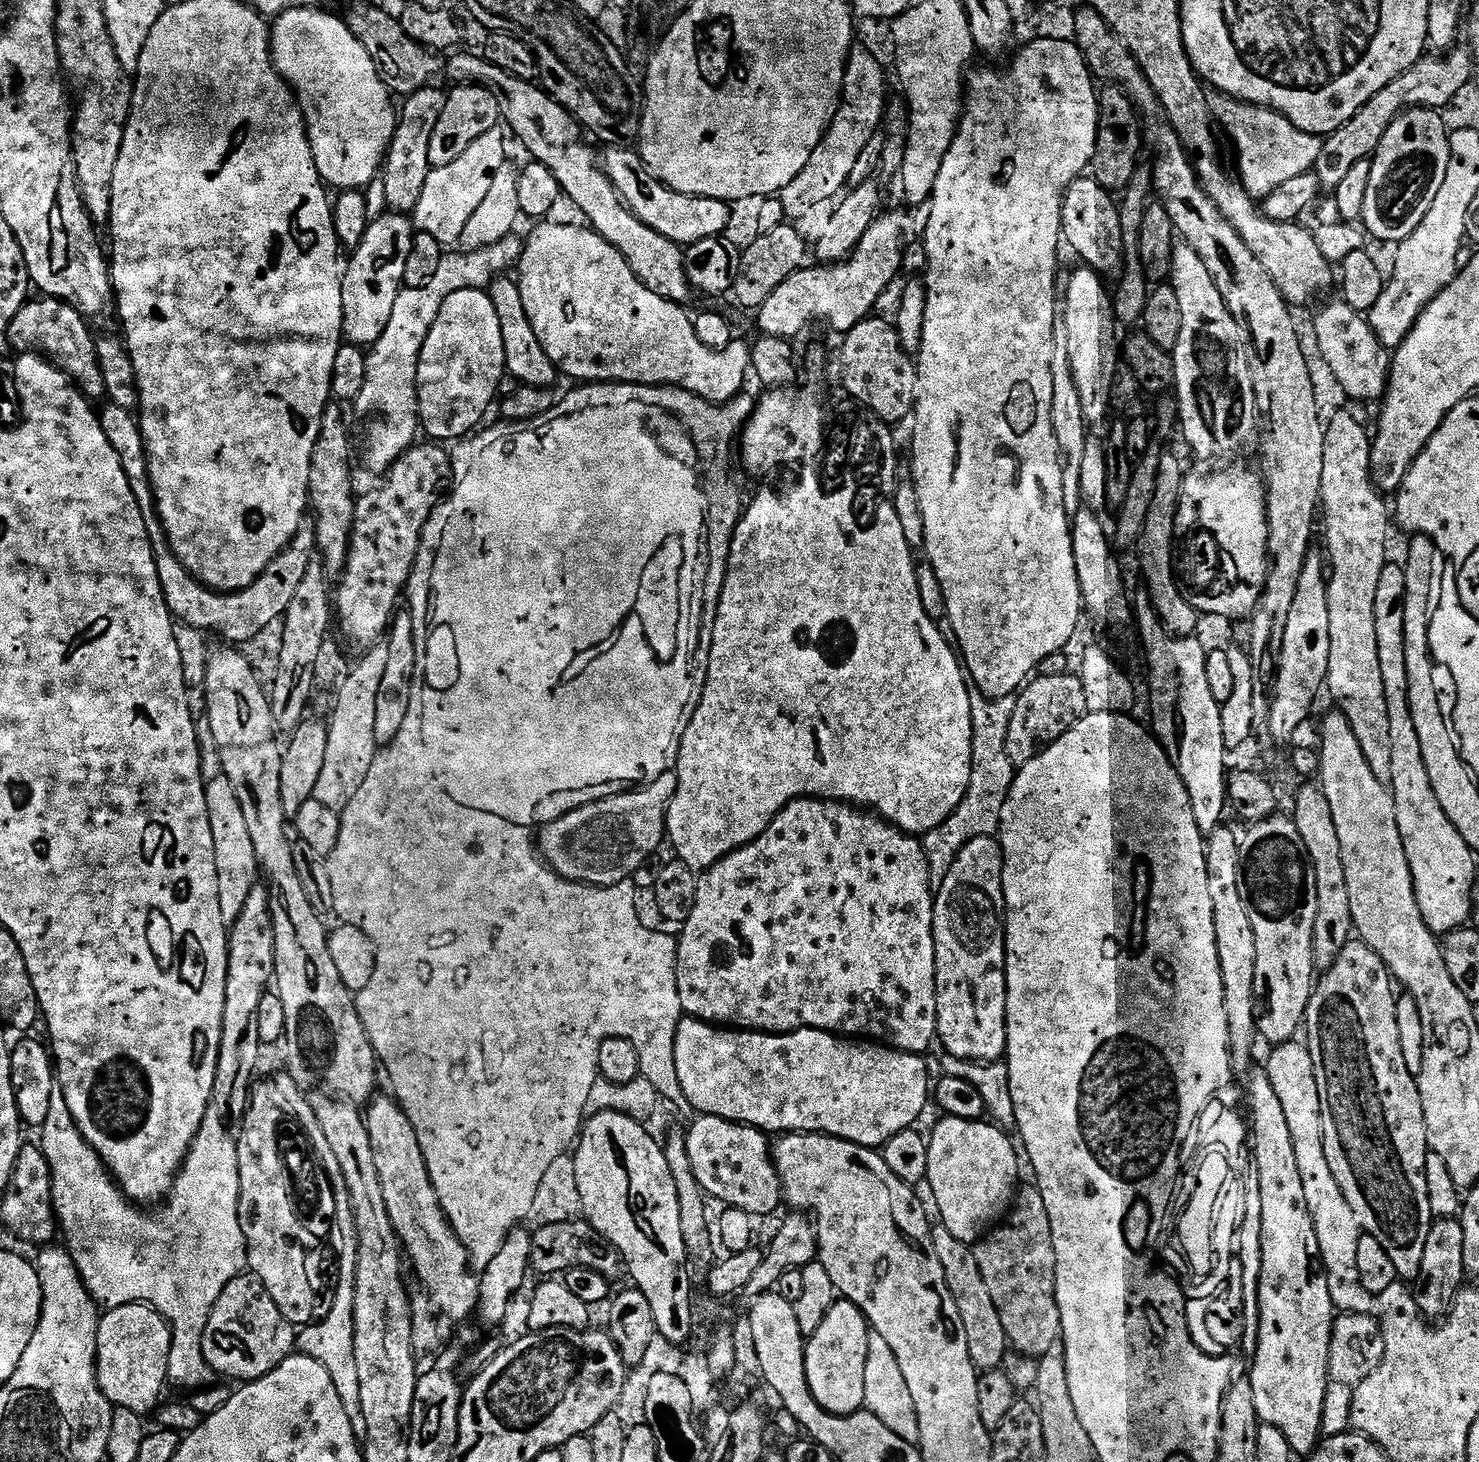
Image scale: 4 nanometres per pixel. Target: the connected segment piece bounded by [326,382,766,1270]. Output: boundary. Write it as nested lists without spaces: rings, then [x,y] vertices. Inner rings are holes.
[[[610,382],[610,383],[602,383],[602,384],[590,384],[590,383],[585,383],[585,384],[584,384],[584,385],[583,385],[583,386],[580,386],[580,387],[577,387],[577,388],[580,388],[580,389],[578,389],[578,390],[577,390],[577,392],[572,392],[572,393],[570,393],[570,394],[569,394],[569,396],[567,396],[567,395],[565,395],[565,396],[564,396],[564,397],[563,397],[563,400],[562,400],[562,407],[561,407],[561,408],[560,408],[560,409],[559,409],[559,411],[557,411],[557,412],[556,412],[556,413],[555,413],[555,414],[552,414],[552,415],[546,415],[546,416],[539,416],[539,418],[537,418],[537,420],[518,420],[518,421],[515,421],[515,422],[499,422],[499,423],[500,423],[500,424],[496,424],[496,425],[494,425],[494,426],[493,426],[493,428],[488,428],[488,429],[486,429],[486,428],[487,428],[487,427],[485,427],[485,428],[484,428],[484,429],[483,429],[483,430],[480,430],[480,431],[477,431],[477,432],[476,432],[476,433],[475,433],[475,434],[472,434],[472,435],[469,435],[469,436],[468,436],[468,437],[467,437],[467,438],[465,438],[465,439],[463,439],[463,440],[461,440],[461,441],[459,441],[459,442],[458,442],[458,443],[457,443],[457,444],[456,444],[456,445],[455,445],[455,446],[454,446],[454,447],[453,447],[453,448],[455,448],[455,449],[454,449],[454,450],[453,450],[453,449],[451,449],[451,452],[450,452],[450,466],[451,466],[451,468],[452,468],[452,467],[453,467],[453,468],[454,468],[454,470],[455,470],[455,472],[456,472],[456,473],[458,473],[458,474],[460,474],[460,473],[462,473],[462,474],[461,474],[461,476],[460,476],[460,477],[458,477],[458,478],[457,478],[457,480],[456,480],[456,488],[455,488],[455,489],[454,489],[454,490],[453,490],[453,492],[452,492],[452,494],[451,494],[451,495],[450,495],[450,496],[449,496],[449,497],[448,497],[448,498],[446,498],[446,499],[444,499],[444,497],[443,497],[443,498],[442,498],[442,499],[441,499],[441,500],[440,500],[440,501],[437,501],[437,504],[436,504],[436,506],[435,506],[435,509],[434,509],[434,510],[433,510],[433,512],[432,512],[432,514],[431,514],[431,518],[430,518],[430,519],[428,519],[428,521],[427,521],[427,522],[426,522],[426,526],[425,526],[425,527],[424,527],[424,533],[423,533],[423,534],[422,534],[422,539],[424,539],[424,550],[426,550],[426,553],[427,553],[427,552],[428,552],[428,548],[430,548],[430,550],[434,550],[434,551],[435,551],[435,553],[436,553],[436,558],[437,558],[437,561],[436,561],[436,562],[435,562],[435,563],[434,563],[434,594],[435,594],[435,595],[436,595],[436,597],[435,597],[435,598],[434,598],[434,635],[433,635],[433,636],[430,636],[430,640],[426,640],[426,642],[424,642],[424,664],[423,664],[423,666],[422,666],[422,667],[420,667],[420,668],[419,668],[419,669],[418,669],[418,671],[417,671],[417,672],[416,672],[416,674],[415,674],[415,678],[414,678],[414,680],[413,680],[413,682],[412,682],[412,691],[413,691],[413,693],[412,693],[412,695],[411,695],[411,696],[410,696],[410,707],[409,707],[409,709],[408,709],[408,710],[407,710],[407,714],[406,714],[406,722],[402,722],[402,730],[398,730],[398,738],[394,738],[394,739],[393,739],[393,740],[391,740],[391,741],[390,741],[390,742],[389,742],[389,744],[388,744],[388,745],[387,745],[387,746],[384,746],[384,747],[381,747],[381,748],[380,748],[380,749],[379,749],[379,751],[377,751],[377,753],[376,753],[376,757],[375,757],[375,758],[374,758],[374,762],[373,762],[373,763],[372,763],[372,764],[371,764],[371,766],[370,766],[370,771],[369,771],[369,772],[368,772],[368,773],[366,773],[366,778],[365,778],[365,779],[364,779],[364,781],[363,781],[363,782],[362,782],[362,786],[361,786],[361,788],[360,788],[360,789],[358,789],[358,794],[354,794],[354,798],[350,798],[350,802],[349,802],[349,803],[348,803],[348,804],[347,804],[347,806],[345,806],[345,807],[344,807],[344,811],[343,811],[343,812],[341,812],[341,813],[340,813],[340,829],[339,829],[339,830],[338,830],[338,846],[337,846],[337,847],[336,847],[336,849],[334,849],[334,850],[333,850],[333,851],[332,851],[332,853],[331,853],[331,854],[329,854],[329,856],[328,856],[328,857],[326,857],[326,863],[327,863],[327,865],[328,865],[328,869],[329,869],[329,870],[330,870],[330,886],[331,886],[331,887],[332,887],[332,893],[333,893],[333,894],[334,894],[334,902],[333,902],[333,903],[332,903],[332,906],[331,906],[331,911],[332,911],[332,912],[333,912],[333,913],[335,913],[335,912],[336,912],[336,916],[337,916],[337,917],[336,917],[336,918],[335,918],[335,919],[336,919],[336,920],[337,920],[337,921],[339,921],[339,923],[342,923],[342,924],[349,924],[349,925],[350,925],[350,926],[358,926],[358,930],[362,930],[362,934],[366,934],[366,936],[367,936],[367,937],[368,937],[368,938],[370,938],[370,939],[371,939],[371,940],[372,940],[372,941],[373,941],[373,942],[374,942],[374,946],[375,946],[375,947],[376,947],[376,969],[375,969],[375,970],[374,970],[374,978],[370,978],[370,982],[369,982],[369,984],[368,984],[368,985],[366,985],[366,990],[362,990],[362,991],[361,991],[361,992],[357,992],[357,993],[355,993],[355,998],[356,998],[356,1009],[357,1009],[357,1010],[358,1010],[358,1014],[359,1014],[359,1015],[360,1015],[360,1017],[361,1017],[361,1018],[362,1018],[362,1026],[363,1026],[363,1027],[364,1027],[364,1029],[365,1029],[365,1030],[366,1030],[366,1034],[367,1034],[367,1035],[368,1035],[368,1037],[369,1037],[369,1038],[370,1038],[370,1042],[371,1042],[371,1043],[372,1043],[372,1045],[373,1045],[373,1046],[374,1046],[374,1050],[375,1050],[375,1051],[376,1051],[376,1059],[377,1059],[377,1061],[379,1061],[379,1063],[380,1063],[380,1064],[381,1064],[381,1065],[382,1065],[382,1068],[383,1068],[383,1071],[384,1071],[384,1068],[385,1068],[385,1070],[386,1070],[386,1071],[388,1071],[388,1080],[389,1080],[389,1082],[390,1082],[390,1083],[392,1083],[392,1088],[390,1088],[390,1092],[391,1092],[391,1095],[393,1095],[393,1096],[395,1096],[395,1098],[396,1098],[396,1100],[397,1100],[397,1101],[398,1101],[398,1103],[400,1103],[400,1108],[401,1108],[401,1110],[402,1110],[402,1111],[404,1111],[404,1113],[405,1113],[405,1114],[406,1114],[406,1118],[410,1118],[410,1126],[414,1126],[414,1130],[415,1130],[415,1131],[416,1131],[416,1133],[417,1133],[417,1134],[418,1134],[418,1146],[422,1146],[422,1158],[426,1158],[426,1170],[430,1170],[430,1182],[434,1182],[434,1190],[435,1190],[435,1191],[436,1191],[436,1193],[437,1193],[437,1194],[438,1194],[438,1198],[439,1198],[439,1199],[440,1199],[440,1205],[441,1205],[441,1206],[442,1206],[442,1210],[443,1210],[443,1211],[444,1211],[444,1213],[445,1213],[445,1214],[446,1214],[446,1218],[447,1218],[447,1219],[448,1219],[448,1221],[449,1221],[449,1222],[451,1222],[451,1224],[452,1224],[452,1228],[453,1228],[453,1229],[454,1229],[454,1231],[455,1231],[455,1232],[456,1232],[456,1237],[458,1237],[458,1239],[459,1239],[459,1240],[460,1240],[460,1241],[461,1241],[461,1242],[462,1242],[462,1246],[466,1246],[466,1250],[467,1250],[467,1251],[468,1251],[468,1259],[469,1259],[469,1261],[470,1261],[470,1264],[471,1264],[471,1267],[472,1267],[472,1268],[473,1268],[473,1269],[476,1269],[476,1270],[482,1270],[482,1269],[483,1269],[483,1268],[485,1268],[485,1267],[486,1267],[486,1266],[490,1266],[490,1262],[491,1262],[491,1260],[493,1260],[493,1259],[494,1259],[494,1258],[495,1258],[495,1257],[496,1257],[496,1256],[497,1256],[497,1254],[498,1254],[498,1253],[499,1253],[499,1252],[500,1252],[500,1251],[501,1251],[501,1250],[502,1250],[502,1242],[506,1242],[506,1238],[507,1238],[507,1237],[508,1237],[508,1235],[509,1235],[509,1234],[510,1234],[510,1233],[511,1233],[511,1232],[513,1232],[513,1231],[514,1231],[514,1229],[516,1229],[516,1228],[517,1228],[517,1226],[520,1226],[520,1225],[523,1225],[523,1224],[524,1224],[524,1223],[525,1223],[525,1221],[527,1221],[527,1220],[528,1220],[528,1219],[529,1219],[529,1217],[530,1217],[530,1214],[531,1214],[531,1207],[532,1207],[532,1206],[533,1206],[533,1204],[534,1204],[534,1198],[535,1198],[535,1197],[537,1197],[537,1191],[538,1191],[538,1186],[539,1186],[539,1185],[541,1185],[541,1181],[542,1181],[542,1178],[543,1178],[543,1177],[545,1177],[545,1173],[546,1173],[546,1170],[548,1170],[548,1169],[549,1169],[549,1167],[550,1167],[550,1166],[551,1166],[551,1165],[553,1165],[553,1163],[554,1163],[554,1160],[555,1160],[555,1159],[556,1159],[556,1158],[558,1158],[558,1156],[559,1156],[559,1155],[562,1155],[562,1154],[564,1154],[564,1153],[567,1153],[567,1152],[568,1152],[568,1151],[569,1151],[569,1149],[571,1149],[571,1148],[572,1148],[572,1147],[573,1147],[573,1145],[575,1145],[575,1144],[576,1144],[576,1143],[577,1143],[577,1140],[578,1140],[578,1137],[579,1137],[579,1135],[580,1135],[580,1129],[581,1129],[581,1127],[582,1127],[582,1125],[583,1125],[583,1123],[584,1123],[584,1121],[585,1121],[585,1119],[586,1119],[586,1102],[590,1102],[590,1086],[594,1086],[594,1082],[595,1082],[595,1081],[596,1081],[596,1080],[597,1080],[597,1078],[598,1078],[598,1073],[599,1073],[599,1070],[600,1070],[600,1067],[599,1067],[599,1066],[598,1066],[598,1050],[599,1050],[599,1049],[600,1049],[600,1047],[601,1047],[601,1046],[602,1046],[602,1042],[606,1042],[606,1041],[607,1041],[607,1040],[609,1040],[609,1039],[610,1039],[610,1038],[626,1038],[626,1039],[627,1039],[627,1040],[629,1040],[629,1041],[630,1041],[630,1042],[634,1042],[634,1050],[638,1050],[638,1054],[639,1054],[639,1055],[640,1055],[640,1075],[641,1075],[641,1076],[646,1076],[646,1077],[651,1077],[651,1076],[652,1076],[652,1075],[653,1075],[653,1073],[652,1073],[652,1060],[660,1060],[660,1059],[662,1059],[662,1058],[663,1058],[663,1056],[664,1056],[664,1059],[665,1059],[665,1056],[666,1056],[666,1050],[670,1050],[670,1049],[671,1049],[671,1048],[672,1048],[672,1047],[673,1047],[673,1046],[674,1046],[674,1038],[675,1038],[675,1037],[676,1037],[676,1035],[677,1035],[677,1034],[678,1034],[678,1026],[679,1026],[679,1025],[680,1025],[680,1021],[681,1021],[681,1019],[682,1019],[682,1017],[683,1017],[683,1016],[684,1016],[684,1011],[683,1011],[683,1010],[682,1010],[682,1002],[681,1002],[681,1001],[680,1001],[680,999],[679,999],[679,998],[678,998],[678,978],[677,978],[677,977],[676,977],[676,945],[677,945],[677,943],[678,943],[678,940],[677,940],[677,937],[676,937],[676,936],[675,936],[675,935],[673,935],[673,936],[667,936],[667,934],[666,934],[666,933],[664,933],[664,932],[655,932],[655,930],[654,930],[654,929],[652,929],[652,928],[647,928],[647,926],[646,926],[646,925],[644,925],[644,924],[643,924],[643,922],[642,922],[642,921],[640,921],[640,912],[639,912],[639,910],[638,910],[638,909],[636,909],[636,896],[638,896],[638,889],[637,889],[637,888],[636,888],[636,887],[635,887],[635,885],[634,885],[634,884],[633,884],[633,881],[632,881],[632,880],[623,880],[623,881],[622,881],[622,882],[618,882],[618,883],[617,883],[617,884],[615,884],[615,885],[614,885],[614,886],[606,886],[606,887],[605,887],[605,888],[598,888],[598,887],[596,887],[596,885],[594,885],[594,884],[580,884],[580,883],[578,883],[578,881],[577,881],[577,880],[567,880],[567,879],[566,879],[566,878],[562,878],[562,877],[561,877],[561,876],[560,876],[560,875],[558,875],[558,873],[556,873],[556,871],[554,871],[554,870],[553,870],[553,869],[552,869],[552,868],[549,868],[549,867],[548,867],[548,865],[547,865],[547,864],[545,864],[545,863],[544,863],[544,861],[543,861],[543,859],[542,859],[542,857],[541,857],[541,855],[540,855],[540,853],[539,853],[539,851],[538,851],[538,848],[537,848],[537,845],[536,845],[536,844],[535,844],[535,843],[534,843],[534,832],[531,832],[531,830],[530,830],[530,829],[528,829],[528,828],[523,828],[523,826],[522,826],[522,825],[520,825],[520,824],[536,824],[536,825],[535,825],[535,826],[543,826],[543,825],[546,825],[546,824],[549,824],[549,823],[550,823],[550,822],[554,822],[554,821],[555,821],[555,820],[557,820],[557,819],[558,819],[558,818],[562,818],[562,817],[563,817],[563,816],[565,816],[565,814],[566,814],[566,813],[568,813],[568,812],[573,812],[573,811],[574,811],[574,810],[575,810],[575,808],[581,808],[581,807],[583,807],[583,805],[584,805],[584,804],[593,804],[593,803],[595,803],[595,801],[596,801],[596,800],[602,800],[602,799],[604,799],[604,797],[605,797],[605,796],[615,796],[615,795],[616,795],[616,793],[617,793],[617,792],[627,792],[627,791],[629,791],[629,790],[635,790],[635,789],[637,789],[637,788],[641,788],[641,789],[642,789],[642,791],[643,791],[643,792],[649,792],[649,789],[650,789],[650,788],[652,788],[652,784],[653,784],[653,783],[654,783],[654,784],[659,784],[659,783],[660,783],[660,780],[663,780],[663,779],[664,779],[664,776],[672,776],[672,778],[673,778],[673,780],[675,780],[675,783],[676,783],[676,785],[677,785],[677,787],[680,787],[680,774],[679,774],[679,773],[678,773],[678,771],[679,771],[679,767],[678,767],[678,763],[679,763],[679,762],[680,762],[680,761],[681,761],[681,757],[682,757],[682,756],[684,756],[684,747],[685,747],[685,737],[686,737],[686,736],[688,736],[688,732],[689,732],[689,728],[692,728],[692,723],[693,723],[693,721],[695,721],[695,720],[696,720],[696,716],[697,716],[697,713],[700,713],[700,709],[701,709],[701,705],[703,705],[703,704],[704,704],[704,699],[705,699],[705,697],[706,697],[706,695],[707,695],[707,690],[708,690],[708,683],[709,683],[709,677],[710,677],[710,675],[711,675],[711,671],[710,671],[710,670],[709,670],[709,668],[707,668],[707,667],[706,667],[706,666],[707,666],[707,665],[708,665],[708,663],[709,663],[709,662],[710,662],[710,656],[709,656],[709,655],[708,655],[708,651],[710,651],[710,649],[711,649],[711,647],[712,647],[712,645],[713,645],[713,634],[714,634],[714,619],[716,619],[716,617],[717,617],[717,610],[718,610],[718,602],[719,602],[719,601],[720,601],[720,600],[721,600],[721,592],[722,592],[722,586],[723,586],[723,585],[724,585],[724,582],[725,582],[725,574],[724,574],[724,572],[725,572],[725,570],[726,570],[726,568],[727,568],[727,567],[728,567],[728,562],[729,562],[729,552],[730,552],[730,542],[731,542],[731,541],[732,541],[732,540],[733,540],[733,530],[734,530],[734,529],[735,529],[735,528],[736,528],[736,526],[737,526],[737,522],[739,522],[739,520],[740,520],[740,519],[741,519],[741,517],[742,517],[742,516],[743,516],[743,509],[744,509],[744,499],[745,499],[745,496],[744,496],[744,491],[746,491],[746,490],[748,490],[748,491],[749,491],[749,492],[748,492],[748,493],[750,493],[750,494],[755,494],[755,493],[757,493],[757,492],[759,492],[759,491],[760,491],[760,489],[761,489],[761,487],[763,487],[763,486],[764,486],[764,485],[765,485],[765,482],[766,482],[766,474],[765,474],[765,472],[755,472],[755,469],[753,469],[753,468],[749,468],[749,467],[748,467],[748,459],[747,459],[747,452],[746,452],[746,451],[745,451],[745,440],[747,440],[747,436],[748,436],[748,429],[749,429],[749,428],[750,428],[750,427],[751,427],[751,426],[752,426],[752,421],[753,421],[753,417],[752,417],[752,414],[753,414],[753,411],[754,411],[754,410],[755,410],[755,409],[756,409],[756,398],[755,398],[755,395],[753,395],[753,396],[752,396],[752,395],[750,395],[750,392],[743,392],[743,393],[740,393],[740,394],[739,394],[739,395],[737,395],[737,396],[735,396],[735,398],[734,398],[734,399],[730,399],[730,400],[728,400],[728,402],[727,402],[727,403],[725,403],[725,404],[724,404],[724,405],[718,405],[718,404],[714,404],[714,403],[711,403],[711,402],[710,402],[710,401],[709,401],[709,400],[706,400],[706,399],[704,399],[704,398],[700,398],[700,397],[698,397],[698,396],[697,396],[697,395],[696,395],[696,394],[694,394],[694,393],[693,393],[693,392],[692,392],[692,391],[686,391],[686,390],[682,390],[682,388],[681,388],[681,387],[670,387],[670,386],[668,386],[668,385],[650,385],[650,384],[632,384],[632,383],[614,383],[614,382]],[[673,411],[674,411],[674,412],[676,412],[676,413],[677,413],[677,415],[679,415],[679,416],[683,416],[683,417],[684,417],[684,421],[685,421],[685,423],[688,423],[688,425],[689,425],[689,427],[690,427],[690,428],[692,428],[692,431],[693,431],[693,436],[696,436],[696,448],[700,448],[700,460],[668,460],[668,420],[664,420],[664,412],[673,412]],[[678,566],[680,566],[680,568],[685,568],[685,569],[686,569],[686,570],[682,570],[682,572],[689,572],[689,573],[688,573],[688,575],[687,575],[687,576],[686,576],[686,577],[684,577],[684,580],[680,580],[680,584],[684,584],[684,588],[680,588],[680,592],[684,592],[684,596],[680,596],[680,592],[668,592],[668,580],[660,580],[660,576],[668,576],[668,572],[670,572],[670,570],[672,570],[672,574],[678,574]],[[696,578],[700,578],[700,600],[698,600],[698,602],[700,602],[700,604],[701,604],[701,607],[702,607],[702,614],[703,614],[703,618],[704,618],[704,619],[703,619],[703,621],[702,621],[702,626],[701,626],[701,632],[700,632],[700,638],[699,638],[699,642],[698,642],[698,643],[697,643],[697,644],[695,644],[695,643],[694,643],[694,642],[686,642],[686,641],[684,641],[684,640],[679,640],[679,639],[678,639],[678,638],[677,638],[677,640],[671,640],[671,639],[670,639],[670,638],[666,638],[666,639],[664,639],[664,640],[658,640],[658,624],[660,624],[660,636],[664,636],[664,596],[672,596],[672,600],[676,600],[676,612],[680,612],[680,608],[684,608],[684,612],[680,612],[680,620],[688,620],[688,616],[692,616],[692,612],[688,612],[688,604],[680,604],[680,600],[696,600],[696,596],[688,596],[688,592],[692,592],[692,588],[696,588]],[[650,638],[652,638],[652,640],[658,640],[658,650],[650,650],[650,648],[648,648],[648,650],[646,650],[646,640],[650,640]],[[423,692],[425,692],[425,694],[426,694],[426,695],[428,695],[428,736],[429,736],[429,738],[430,738],[430,739],[432,739],[432,741],[430,741],[430,742],[429,742],[429,744],[424,744],[424,716],[425,716],[425,714],[426,714],[426,710],[425,710],[425,708],[424,708],[424,706],[423,706],[423,705],[424,705],[424,704],[425,704],[425,702],[426,702],[426,698],[425,698],[425,696],[424,696],[424,695],[422,695],[422,694],[423,694]]]

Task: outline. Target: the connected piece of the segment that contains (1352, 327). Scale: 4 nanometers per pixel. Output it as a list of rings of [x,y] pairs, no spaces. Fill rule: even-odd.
[[[1343,299],[1315,313],[1314,329],[1318,332],[1319,347],[1327,365],[1342,384],[1347,399],[1379,401],[1388,390],[1388,373],[1392,370],[1389,349],[1380,343],[1368,324],[1365,313],[1354,311]]]

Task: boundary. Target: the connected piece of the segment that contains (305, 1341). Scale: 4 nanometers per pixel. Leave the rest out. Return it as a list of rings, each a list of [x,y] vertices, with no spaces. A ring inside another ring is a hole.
[[[344,1284],[344,1296],[340,1300],[331,1297],[328,1304],[328,1317],[325,1320],[301,1327],[298,1332],[298,1348],[303,1355],[314,1358],[314,1362],[322,1362],[326,1370],[330,1370],[330,1379],[338,1394],[342,1397],[342,1406],[346,1406],[346,1414],[350,1414],[350,1422],[358,1434],[366,1430],[366,1422],[360,1409],[360,1387],[358,1386],[358,1366],[354,1358],[354,1286]]]

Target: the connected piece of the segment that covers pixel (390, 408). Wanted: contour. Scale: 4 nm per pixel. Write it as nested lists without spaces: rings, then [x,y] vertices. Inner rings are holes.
[[[513,234],[502,238],[502,242],[473,252],[449,251],[442,262],[438,262],[438,270],[426,286],[401,288],[390,314],[390,322],[386,330],[382,330],[382,338],[367,349],[366,386],[362,386],[362,394],[358,394],[354,402],[359,415],[361,412],[364,416],[372,416],[368,433],[364,436],[364,464],[370,471],[377,474],[387,472],[404,452],[417,443],[416,432],[418,436],[421,431],[416,393],[418,362],[422,346],[426,346],[426,334],[430,334],[430,326],[434,326],[434,318],[438,318],[442,302],[458,290],[487,290],[498,276],[515,269],[520,255],[524,253],[524,240],[518,237]]]

